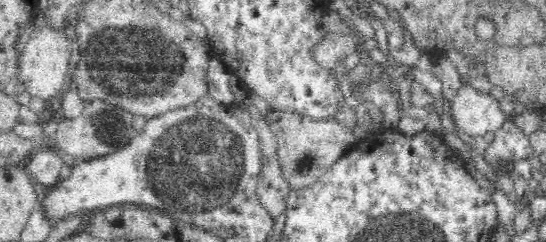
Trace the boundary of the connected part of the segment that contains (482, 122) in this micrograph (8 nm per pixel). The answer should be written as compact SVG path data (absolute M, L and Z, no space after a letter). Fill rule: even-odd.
M469 85L460 87L451 98L450 114L453 124L472 137L494 133L509 118L491 94L481 93Z

